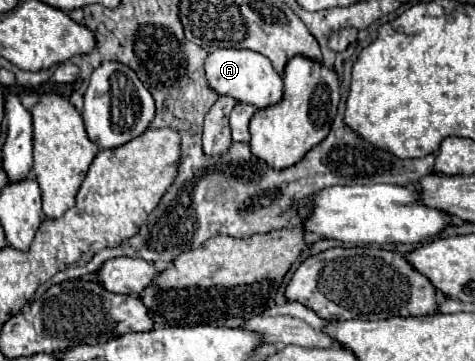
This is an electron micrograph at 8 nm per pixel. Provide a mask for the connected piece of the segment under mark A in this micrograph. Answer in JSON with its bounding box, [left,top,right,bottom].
[205,48,283,108]

